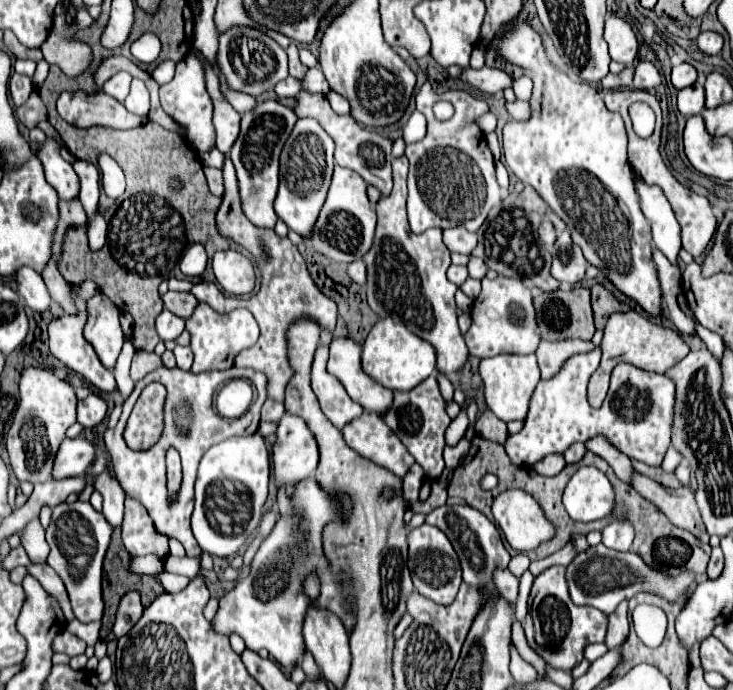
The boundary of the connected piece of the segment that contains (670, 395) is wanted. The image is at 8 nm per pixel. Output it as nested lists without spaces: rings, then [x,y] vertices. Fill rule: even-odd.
[[[595,347],[581,355],[573,355],[561,365],[559,373],[553,379],[541,381],[537,385],[537,395],[533,395],[531,399],[529,415],[525,419],[523,429],[515,435],[509,435],[507,441],[503,443],[515,467],[531,467],[537,461],[545,459],[547,455],[563,455],[573,443],[585,443],[597,435],[603,435],[615,449],[625,453],[629,459],[641,461],[651,467],[661,467],[665,451],[671,445],[671,427],[673,427],[673,411],[675,411],[675,383],[667,375],[643,371],[631,363],[619,363],[611,373],[611,387],[609,387],[607,399],[603,401],[603,407],[595,409],[589,405],[589,399],[587,399],[587,383],[591,375],[597,371],[599,361],[601,361],[601,347]]]

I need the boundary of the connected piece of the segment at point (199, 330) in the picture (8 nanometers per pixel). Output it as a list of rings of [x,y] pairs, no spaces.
[[[207,303],[197,305],[193,317],[187,319],[187,331],[191,333],[191,349],[195,353],[195,363],[191,367],[193,373],[233,367],[235,355],[247,347],[253,347],[259,337],[257,321],[247,309],[235,309],[227,315],[219,315]]]

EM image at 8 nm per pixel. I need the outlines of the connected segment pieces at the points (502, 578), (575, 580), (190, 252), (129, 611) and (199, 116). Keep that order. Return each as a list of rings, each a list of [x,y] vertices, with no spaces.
[[[501,569],[497,571],[497,577],[493,577],[497,581],[497,589],[501,589],[501,595],[505,595],[505,599],[515,601],[517,593],[519,593],[519,577],[515,577],[511,571]]]
[[[599,543],[597,547],[591,547],[585,553],[579,553],[573,563],[567,567],[567,581],[569,581],[569,593],[575,605],[591,605],[595,609],[601,609],[605,615],[611,615],[617,605],[625,599],[635,597],[635,593],[655,593],[663,597],[669,603],[683,601],[689,593],[691,583],[695,581],[693,571],[681,571],[679,575],[669,575],[665,571],[649,567],[637,553],[633,551],[615,551]]]
[[[201,243],[191,245],[179,260],[179,267],[180,270],[183,271],[183,275],[187,275],[187,277],[203,275],[205,267],[207,267],[207,253],[205,253],[205,247],[203,247]]]
[[[127,593],[123,599],[121,599],[121,605],[117,609],[117,619],[115,619],[115,625],[113,625],[113,633],[115,637],[123,637],[131,631],[131,627],[141,619],[143,615],[143,605],[139,601],[139,593]]]
[[[185,57],[183,61],[177,63],[177,71],[173,81],[161,85],[159,97],[161,97],[161,107],[163,111],[175,119],[179,125],[185,127],[187,131],[187,141],[197,153],[207,153],[215,147],[215,127],[213,127],[213,101],[211,95],[207,93],[205,85],[205,63],[213,65],[211,61],[201,61],[199,57]]]

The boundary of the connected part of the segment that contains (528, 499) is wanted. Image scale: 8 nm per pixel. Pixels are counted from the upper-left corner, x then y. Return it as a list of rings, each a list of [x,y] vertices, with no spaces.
[[[507,489],[501,495],[495,497],[493,501],[493,517],[497,521],[497,525],[501,527],[507,543],[515,549],[515,551],[533,551],[537,549],[541,543],[551,541],[555,535],[553,523],[549,523],[549,519],[543,515],[543,509],[537,501],[528,493],[520,489]]]

